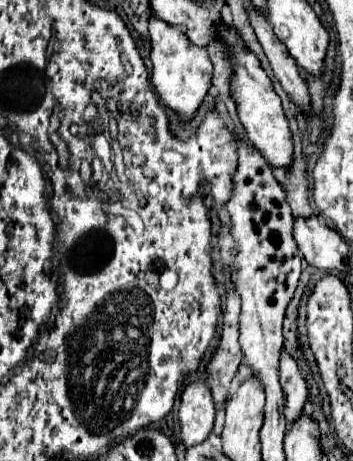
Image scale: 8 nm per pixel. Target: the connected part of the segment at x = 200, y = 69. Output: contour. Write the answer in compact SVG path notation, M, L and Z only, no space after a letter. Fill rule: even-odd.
M150 17L150 39L152 39L152 83L166 107L170 107L180 121L192 121L200 103L204 101L212 85L212 63L206 49L188 43L180 27L170 27L168 23Z

